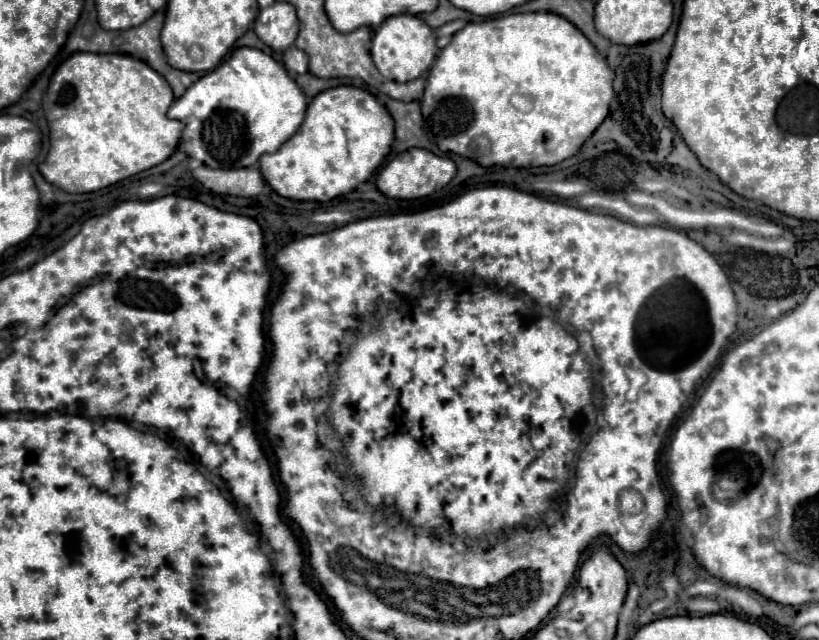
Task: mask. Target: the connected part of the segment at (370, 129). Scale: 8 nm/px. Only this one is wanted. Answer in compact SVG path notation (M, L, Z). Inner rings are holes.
M334 87L316 95L300 129L276 153L260 157L260 171L282 197L326 203L354 191L384 161L394 141L394 121L374 95L358 87Z

